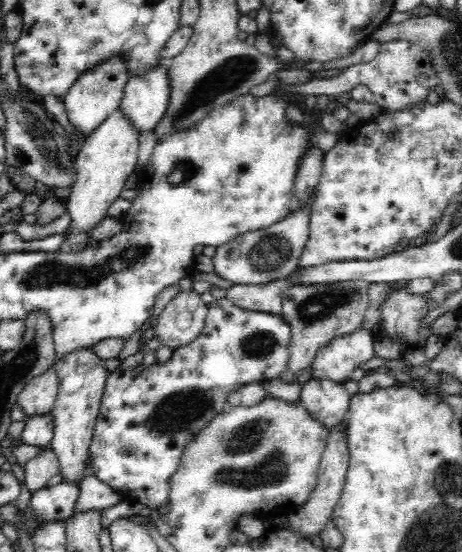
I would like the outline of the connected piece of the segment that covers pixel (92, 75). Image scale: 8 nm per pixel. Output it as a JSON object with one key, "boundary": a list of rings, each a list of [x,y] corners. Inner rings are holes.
{"boundary":[[[115,56],[83,72],[75,79],[71,90],[64,97],[67,121],[73,131],[73,137],[69,137],[69,139],[73,140],[81,136],[85,140],[103,120],[107,119],[107,116],[111,116],[119,110],[127,79],[127,68],[126,64],[123,64],[122,56]]]}

